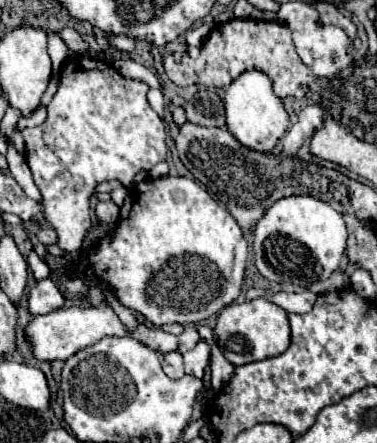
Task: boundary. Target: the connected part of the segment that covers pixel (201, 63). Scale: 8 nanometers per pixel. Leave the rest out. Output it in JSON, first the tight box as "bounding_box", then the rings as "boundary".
{"bounding_box":[165,19,317,99],"boundary":[[[229,19],[217,25],[201,47],[201,55],[191,59],[187,53],[171,53],[165,57],[165,75],[177,87],[205,85],[207,89],[225,89],[245,71],[261,71],[271,79],[273,93],[279,99],[305,99],[313,91],[317,77],[309,65],[301,61],[293,45],[293,31],[279,21]]]}

